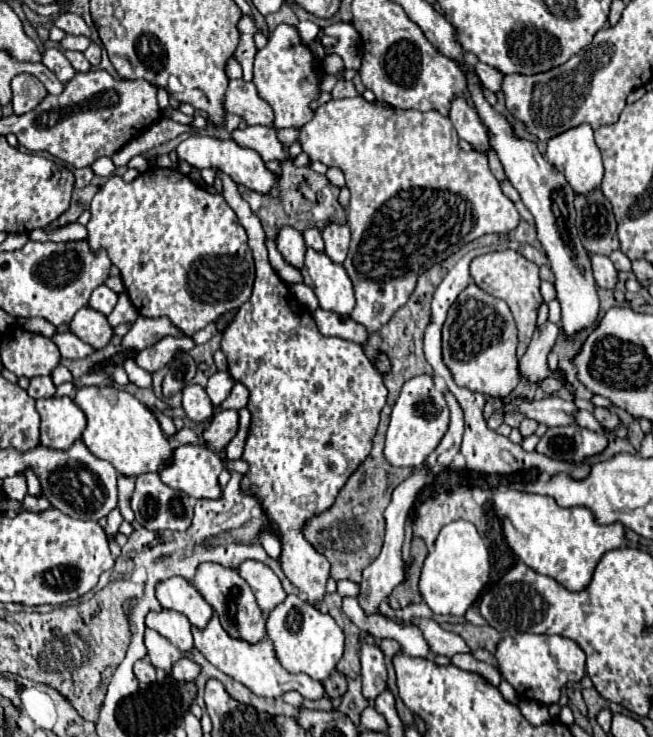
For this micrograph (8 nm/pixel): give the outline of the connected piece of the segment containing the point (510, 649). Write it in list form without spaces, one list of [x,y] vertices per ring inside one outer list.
[[[515,634],[499,640],[495,648],[495,666],[503,680],[507,680],[519,698],[535,700],[545,706],[559,702],[561,688],[567,682],[579,682],[585,674],[585,652],[563,636],[547,636],[547,634]]]

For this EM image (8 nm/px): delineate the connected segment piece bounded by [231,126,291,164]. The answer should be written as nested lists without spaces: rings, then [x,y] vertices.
[[[247,126],[243,130],[237,128],[231,138],[241,146],[257,150],[265,162],[277,160],[279,164],[285,164],[291,160],[289,150],[277,138],[277,130],[273,126]]]

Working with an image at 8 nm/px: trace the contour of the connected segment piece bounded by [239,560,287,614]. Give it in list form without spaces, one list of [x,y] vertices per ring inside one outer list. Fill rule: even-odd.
[[[247,560],[247,562],[241,564],[239,574],[251,586],[263,614],[269,614],[275,606],[279,606],[287,598],[279,578],[265,564],[255,562],[255,560]]]

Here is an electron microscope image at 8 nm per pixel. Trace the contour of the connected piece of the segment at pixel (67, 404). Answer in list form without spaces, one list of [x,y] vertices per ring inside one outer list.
[[[39,398],[37,412],[41,416],[41,446],[53,446],[55,450],[67,450],[85,428],[83,410],[69,398]]]

